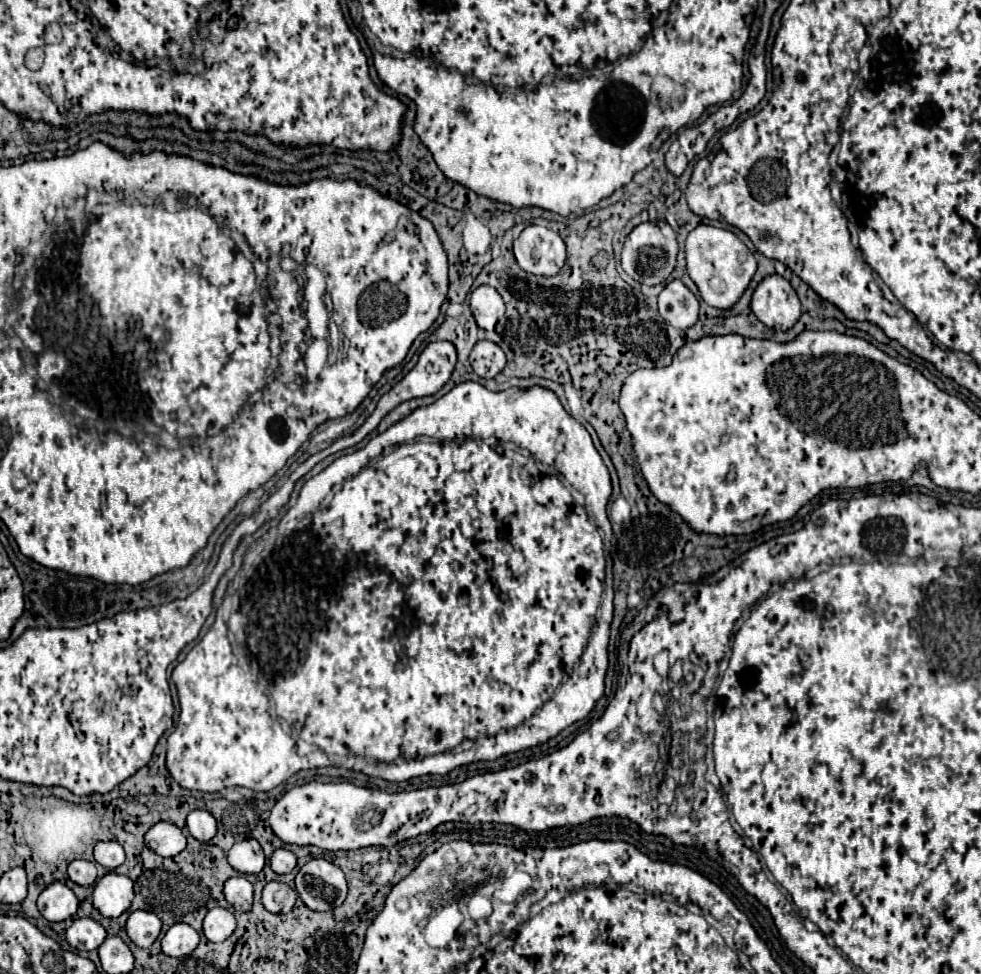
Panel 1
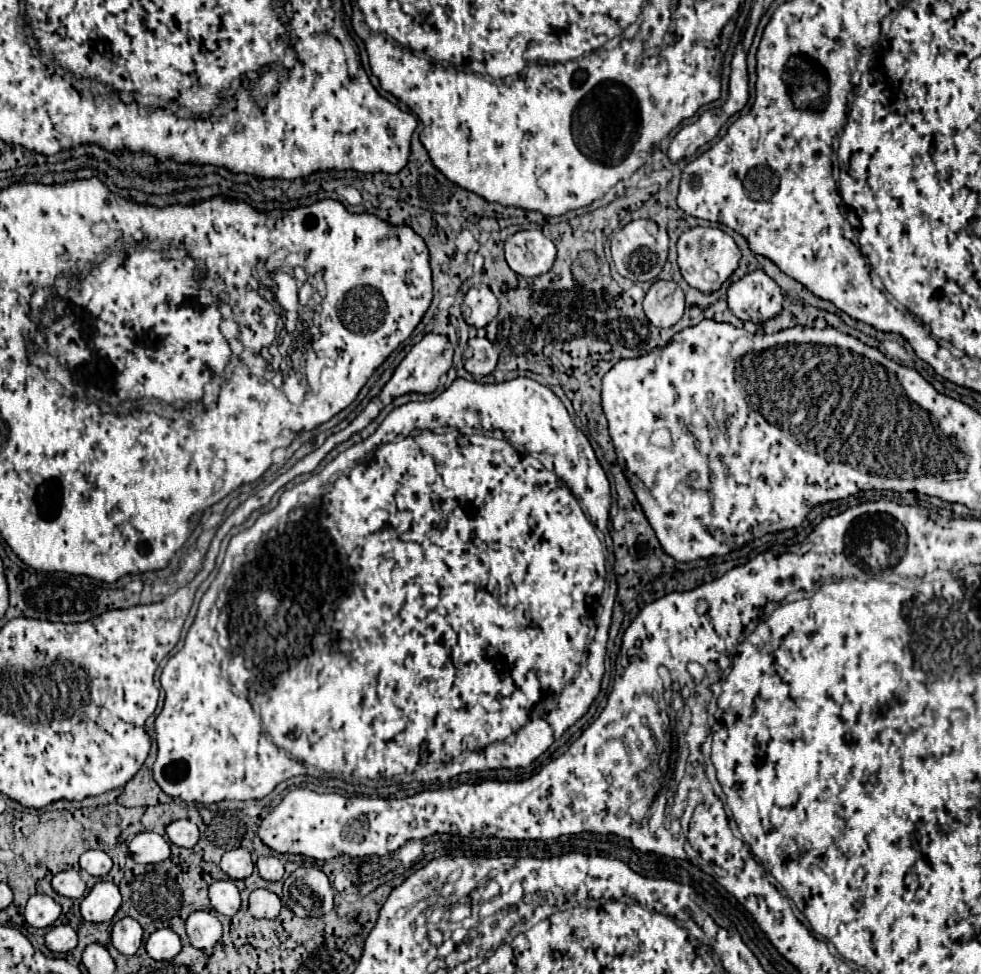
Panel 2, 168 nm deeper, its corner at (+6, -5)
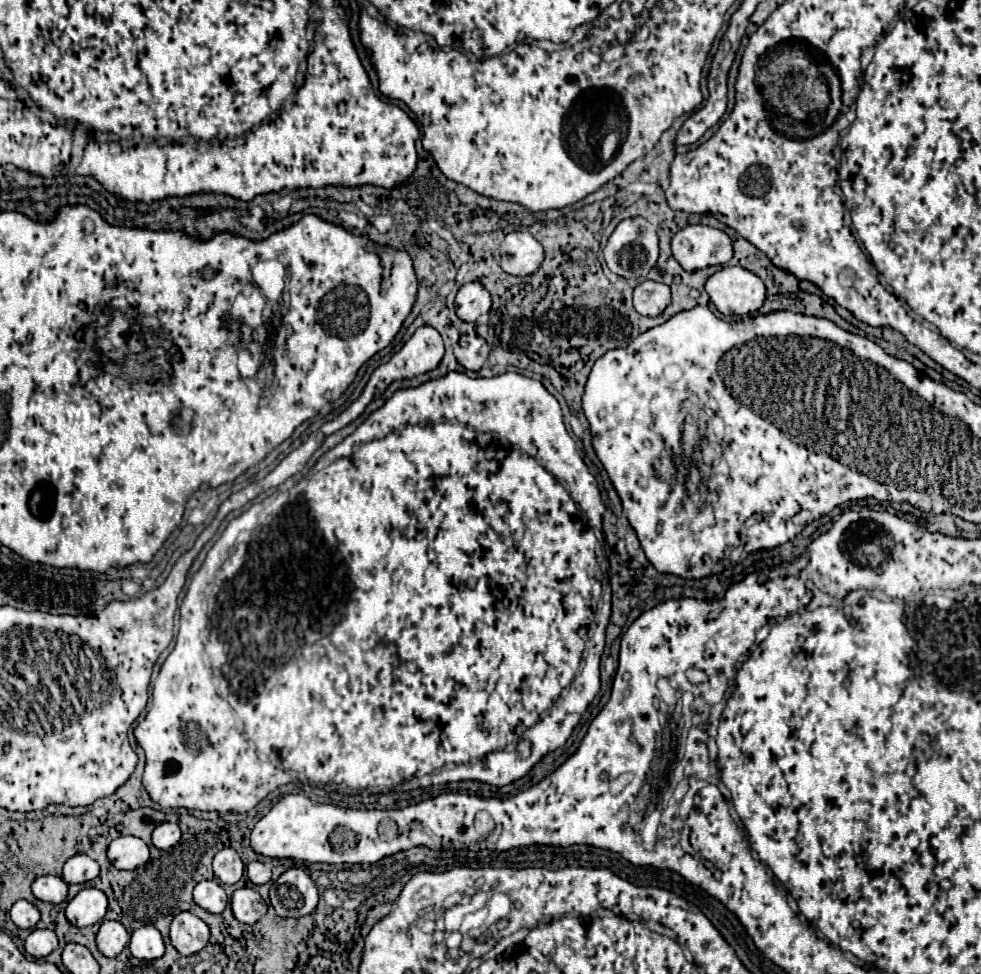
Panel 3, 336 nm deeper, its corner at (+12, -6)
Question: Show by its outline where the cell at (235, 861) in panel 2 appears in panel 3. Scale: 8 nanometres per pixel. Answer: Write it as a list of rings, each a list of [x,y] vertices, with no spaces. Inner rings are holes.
[[[223,848],[213,858],[213,872],[223,884],[235,884],[241,880],[245,864],[233,848]]]

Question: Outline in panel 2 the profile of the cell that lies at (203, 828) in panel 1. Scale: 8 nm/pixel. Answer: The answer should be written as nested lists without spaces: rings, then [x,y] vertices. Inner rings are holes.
[[[179,819],[179,821],[169,823],[165,827],[165,833],[171,845],[177,845],[177,847],[193,847],[199,841],[199,829],[189,819]]]

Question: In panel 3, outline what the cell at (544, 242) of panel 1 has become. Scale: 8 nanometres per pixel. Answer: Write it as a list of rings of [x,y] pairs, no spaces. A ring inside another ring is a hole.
[[[511,232],[501,242],[500,267],[511,276],[529,276],[543,262],[543,246],[527,232]]]

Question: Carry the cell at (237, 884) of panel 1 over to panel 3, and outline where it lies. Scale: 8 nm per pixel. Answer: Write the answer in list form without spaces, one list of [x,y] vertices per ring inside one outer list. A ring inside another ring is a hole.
[[[215,880],[199,882],[195,886],[195,890],[193,890],[193,898],[201,908],[205,908],[205,910],[209,910],[213,914],[221,914],[229,904],[229,898],[227,898],[225,890]]]

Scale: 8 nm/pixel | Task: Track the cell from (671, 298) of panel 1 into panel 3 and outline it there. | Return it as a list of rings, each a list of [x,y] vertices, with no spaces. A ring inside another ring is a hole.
[[[645,280],[633,292],[633,306],[641,316],[657,318],[671,302],[671,288],[661,282]]]

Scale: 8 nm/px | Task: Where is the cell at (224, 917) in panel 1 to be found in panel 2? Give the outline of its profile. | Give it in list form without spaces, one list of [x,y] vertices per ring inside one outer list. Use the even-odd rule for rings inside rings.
[[[195,911],[185,921],[189,945],[201,951],[209,951],[221,939],[221,923],[207,911]]]

